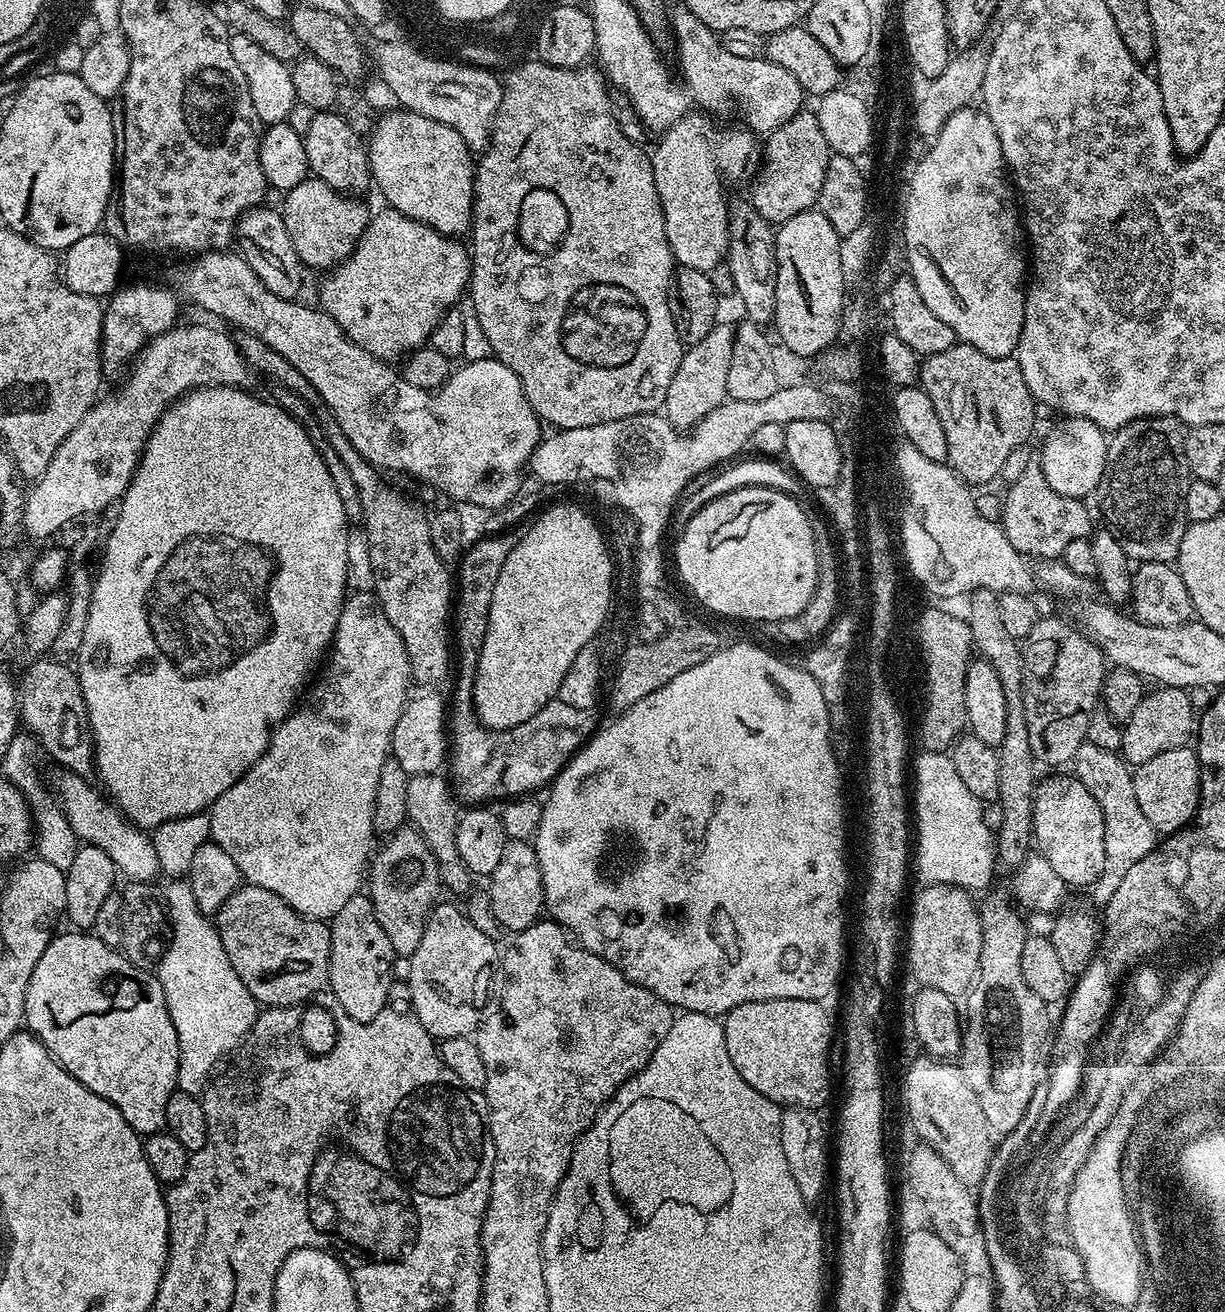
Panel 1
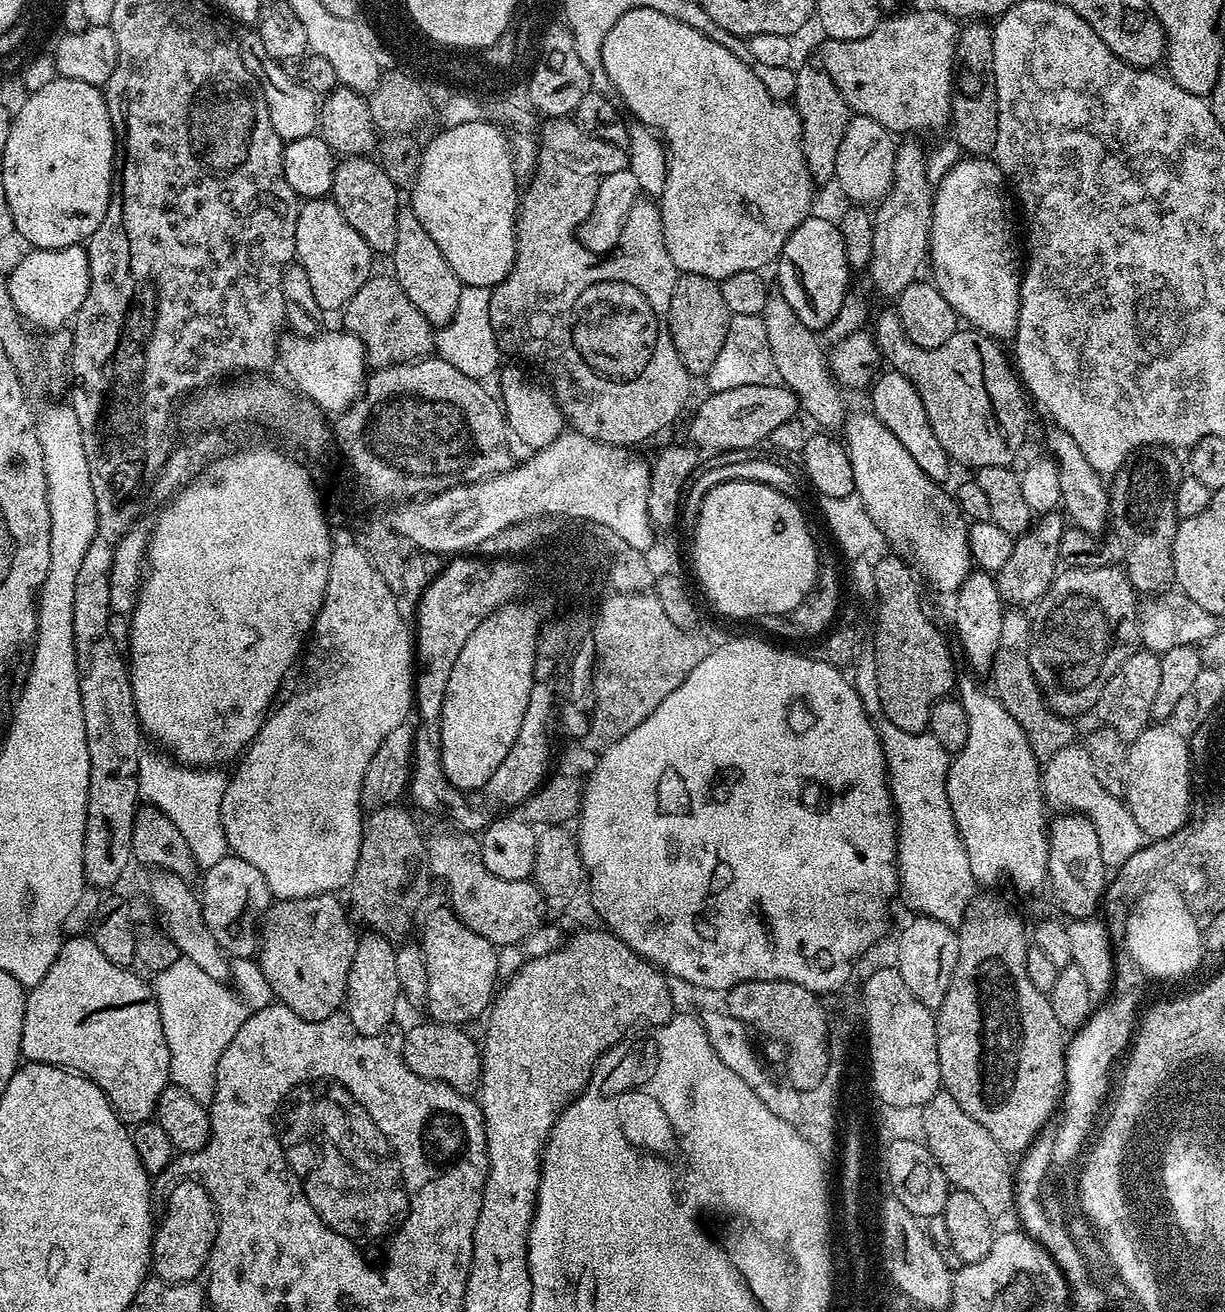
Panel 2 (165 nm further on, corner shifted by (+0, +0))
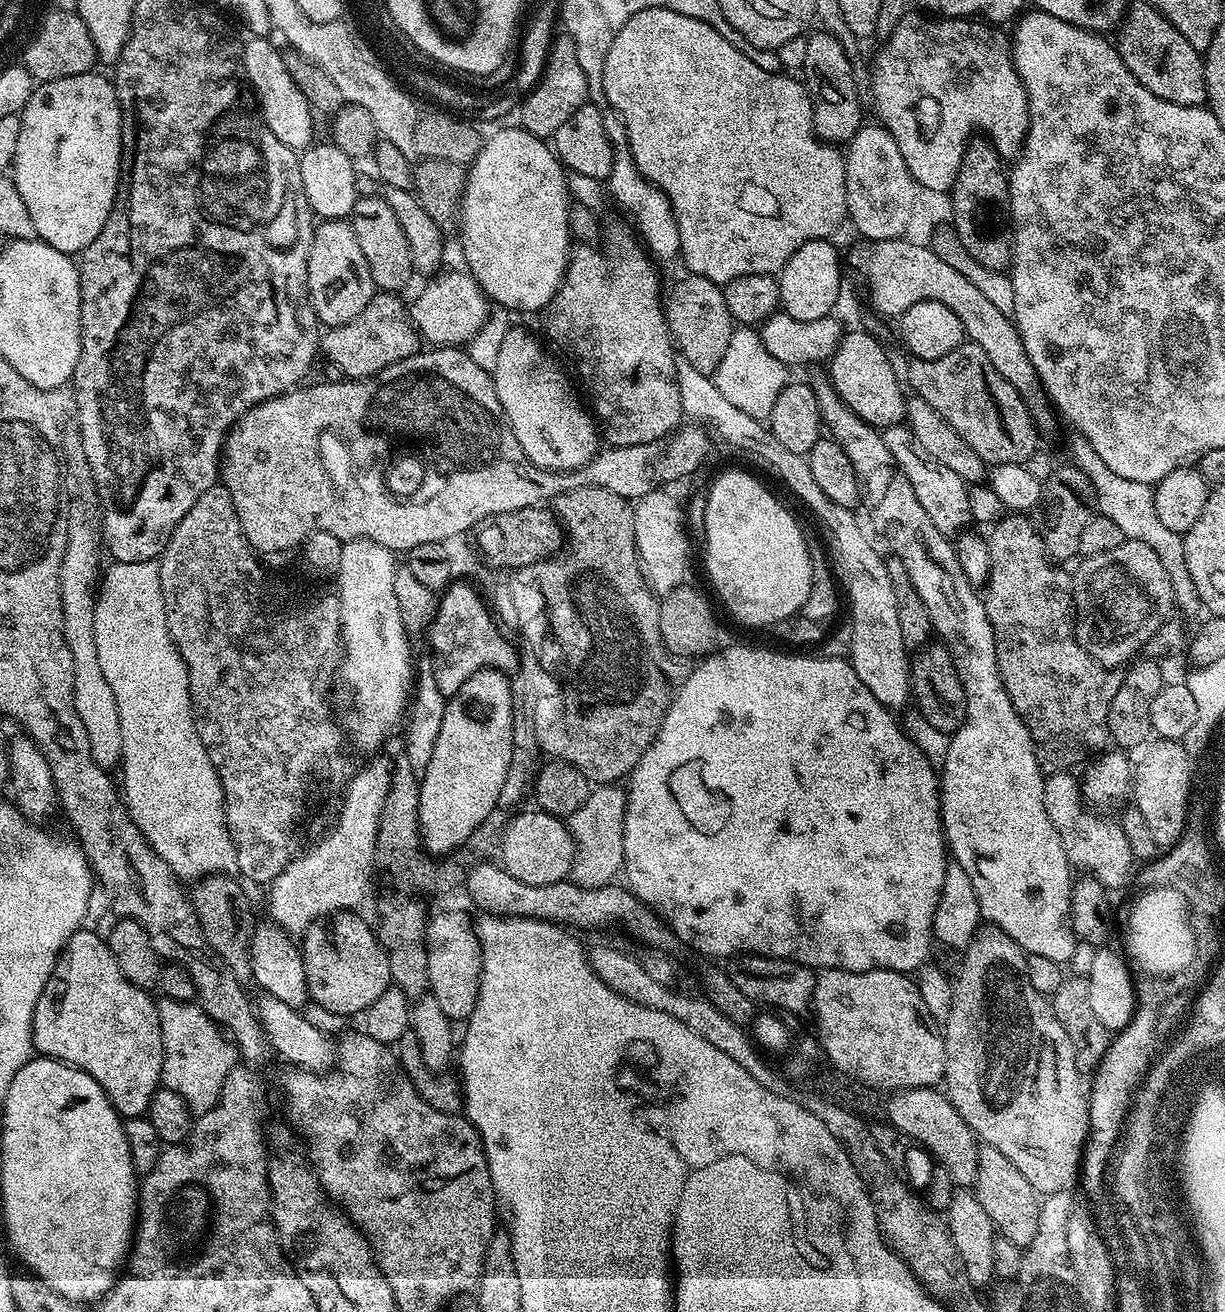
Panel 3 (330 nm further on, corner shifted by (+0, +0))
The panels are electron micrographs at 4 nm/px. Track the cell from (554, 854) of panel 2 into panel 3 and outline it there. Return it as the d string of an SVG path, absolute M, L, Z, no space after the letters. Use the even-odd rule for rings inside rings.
M602 784L593 787L588 793L586 802L582 802L582 806L573 816L567 817L568 833L576 843L576 860L572 863L571 879L580 887L603 888L611 885L616 875L618 877L621 875L624 867L624 815L627 805L628 798L623 787L616 784Z

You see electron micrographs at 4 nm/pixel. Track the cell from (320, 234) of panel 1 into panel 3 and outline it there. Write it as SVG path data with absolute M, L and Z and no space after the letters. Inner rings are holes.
M321 219L312 233L312 245L308 255L308 300L316 311L316 319L328 328L349 323L366 309L373 295L374 285L370 278L370 266L366 266L366 254L362 254L362 246L358 246L358 238L354 238L351 223L347 219Z

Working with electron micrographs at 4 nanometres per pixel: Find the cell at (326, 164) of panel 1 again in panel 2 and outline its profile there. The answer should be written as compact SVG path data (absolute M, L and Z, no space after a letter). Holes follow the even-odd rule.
M353 156L341 159L334 170L334 182L330 199L336 203L338 210L366 238L366 242L372 247L373 253L390 254L395 249L396 215L402 208L398 186L390 182L383 168L375 159L368 156Z

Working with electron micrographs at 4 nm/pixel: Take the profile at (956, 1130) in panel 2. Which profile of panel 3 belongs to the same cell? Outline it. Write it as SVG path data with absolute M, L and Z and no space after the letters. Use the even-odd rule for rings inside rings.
M981 1147L978 1152L974 1193L1001 1237L1008 1239L1021 1250L1034 1242L1034 1236L1038 1234L1038 1214L1042 1200L1034 1186L1030 1186L1030 1182L1022 1176L1018 1166L1010 1162L1010 1158L998 1154L998 1150L993 1148Z

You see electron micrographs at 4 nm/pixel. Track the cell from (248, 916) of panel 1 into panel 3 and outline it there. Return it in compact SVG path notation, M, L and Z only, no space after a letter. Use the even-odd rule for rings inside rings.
M356 910L337 912L323 922L317 922L303 933L302 951L308 975L311 1003L321 1004L336 1016L367 1013L368 1007L392 984L392 974L385 964L384 954L377 947L372 926Z

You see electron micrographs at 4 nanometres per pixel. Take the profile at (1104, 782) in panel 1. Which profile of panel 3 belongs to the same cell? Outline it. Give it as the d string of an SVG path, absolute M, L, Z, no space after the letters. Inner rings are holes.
M1071 771L1053 772L1044 782L1044 801L1046 814L1050 814L1050 822L1054 822L1054 830L1058 830L1058 838L1062 838L1062 846L1066 850L1066 858L1073 869L1085 868L1103 888L1115 890L1120 888L1133 875L1134 859L1130 843L1115 819L1107 820L1107 815L1097 814L1086 803L1082 795L1082 784L1072 777Z

